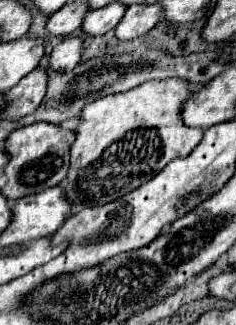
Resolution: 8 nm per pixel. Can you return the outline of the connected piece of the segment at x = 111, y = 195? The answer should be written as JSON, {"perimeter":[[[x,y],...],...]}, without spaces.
{"perimeter":[[[165,79],[147,81],[131,91],[107,95],[85,105],[79,113],[75,141],[69,149],[71,165],[61,183],[73,211],[85,205],[97,207],[111,203],[147,183],[173,159],[187,157],[203,137],[203,129],[187,127],[181,121],[181,107],[187,97],[187,81]]]}

